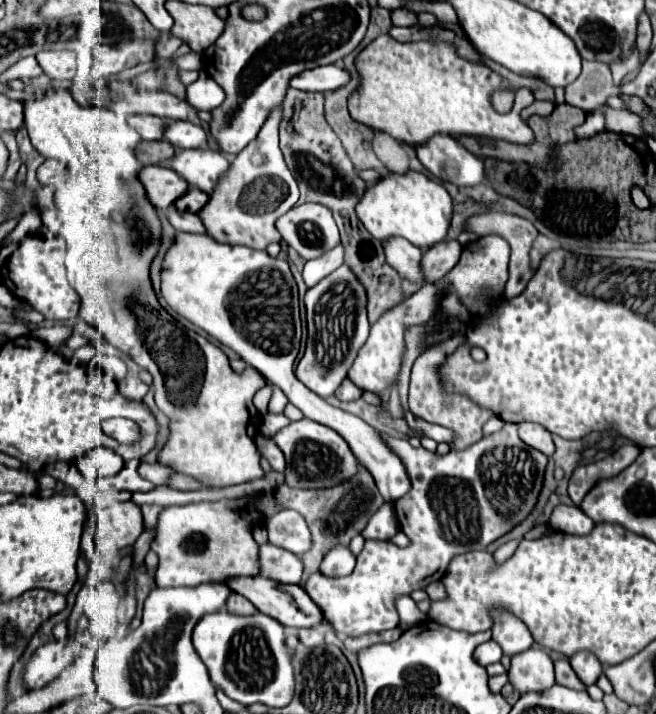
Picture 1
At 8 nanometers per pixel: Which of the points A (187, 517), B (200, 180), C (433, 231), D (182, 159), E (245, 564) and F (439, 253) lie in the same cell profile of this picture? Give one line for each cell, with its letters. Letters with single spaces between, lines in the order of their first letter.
A E
B D
C
F

